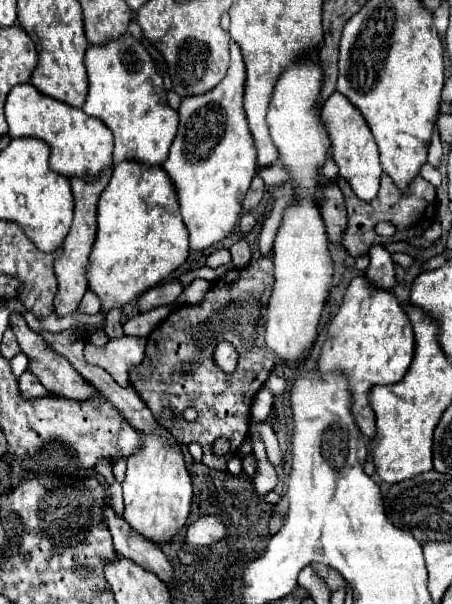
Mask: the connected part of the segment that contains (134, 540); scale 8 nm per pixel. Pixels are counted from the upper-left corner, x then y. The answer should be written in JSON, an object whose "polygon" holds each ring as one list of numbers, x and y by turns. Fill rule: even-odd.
{"polygon":[[103,506,101,516,109,526,117,554,121,554,125,558,133,558,137,564,145,566,147,570,153,570,163,582,171,582,173,566,169,564,169,560,165,558,165,554,161,552,159,546,155,546,151,540,147,540,145,536,135,532,129,526,129,522,125,522,123,516,115,514,115,510,111,506]]}

